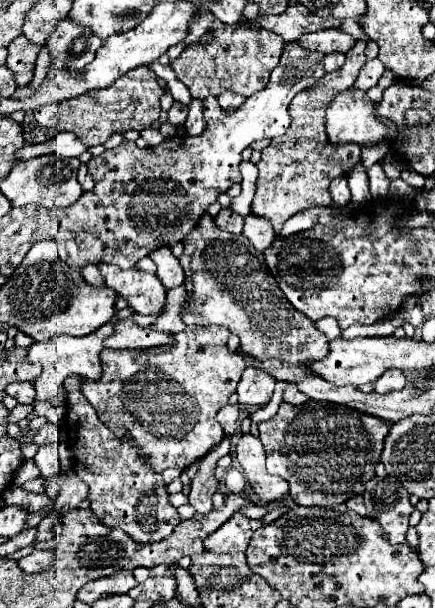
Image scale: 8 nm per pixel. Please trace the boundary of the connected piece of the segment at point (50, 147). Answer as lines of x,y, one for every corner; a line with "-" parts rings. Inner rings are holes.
58,132
54,138
42,142
42,144
26,144
22,148
22,152
18,152
18,160
26,160
32,156
42,156
42,154
58,154
58,156
66,156
66,158
76,158
82,152
86,152
88,148
84,146
84,142
74,136
74,132

